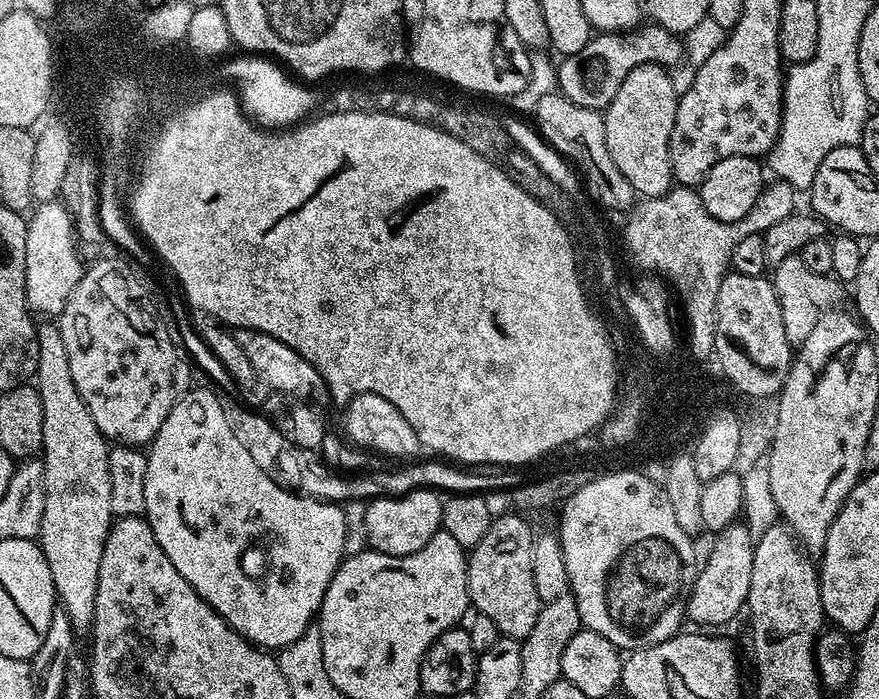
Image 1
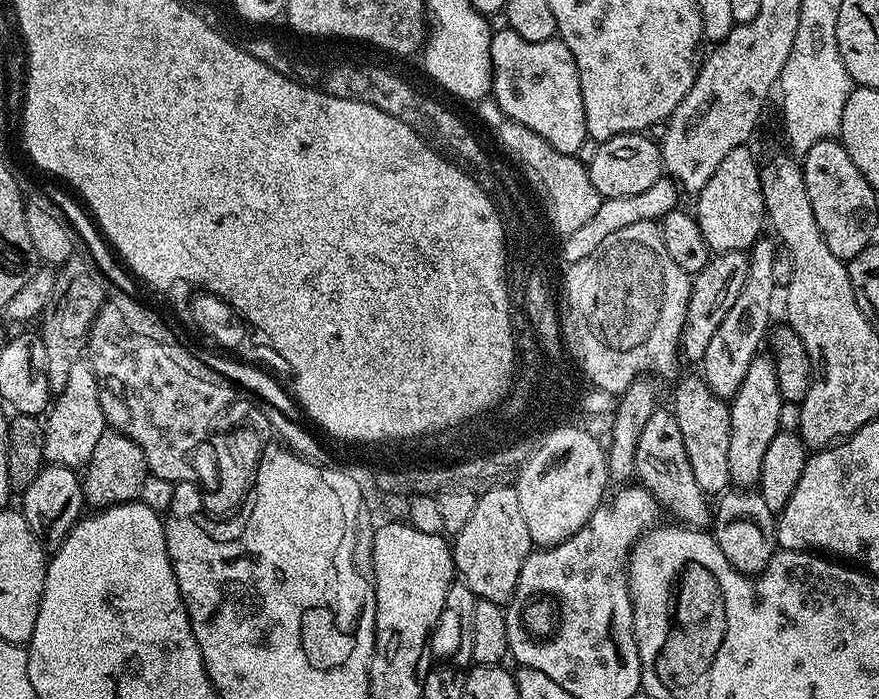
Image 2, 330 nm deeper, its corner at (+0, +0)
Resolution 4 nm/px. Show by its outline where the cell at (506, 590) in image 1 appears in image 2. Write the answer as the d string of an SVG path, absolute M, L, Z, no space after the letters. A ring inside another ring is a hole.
M503 482L479 493L470 522L466 522L466 526L462 526L462 530L455 533L451 546L457 577L472 591L473 596L477 600L489 600L501 606L507 605L512 595L516 593L522 562L526 562L526 558L534 551L530 530L526 530L526 521L522 519L522 506L518 502L515 487Z

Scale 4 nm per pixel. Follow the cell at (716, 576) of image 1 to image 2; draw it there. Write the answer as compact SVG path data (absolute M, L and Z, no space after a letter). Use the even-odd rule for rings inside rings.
M756 355L750 362L750 370L746 370L746 378L742 378L742 386L738 386L730 401L730 481L737 489L759 485L762 457L774 434L782 430L780 415L784 404L771 355Z

